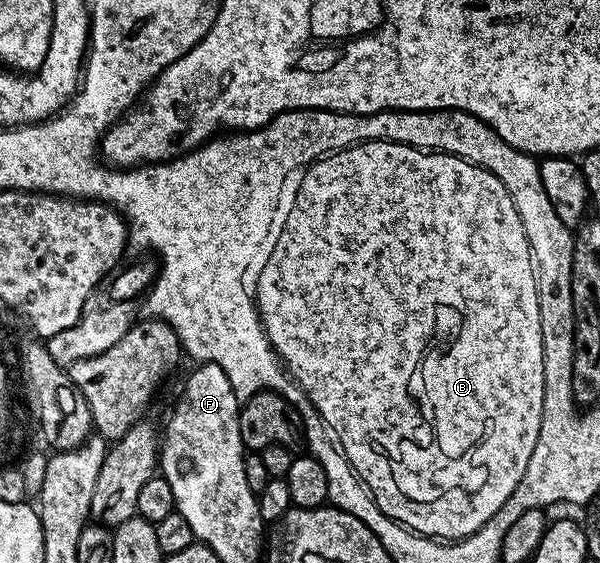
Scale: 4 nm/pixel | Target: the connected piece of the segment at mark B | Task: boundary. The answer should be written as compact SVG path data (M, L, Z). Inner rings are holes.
M364 141L306 166L301 174L302 189L306 194L289 202L284 222L277 232L276 247L268 263L257 270L256 304L262 326L266 328L266 338L273 345L278 360L326 420L330 432L350 460L354 472L370 490L380 511L423 537L453 543L480 531L480 527L504 507L508 495L516 491L516 483L520 483L520 475L524 475L524 467L528 467L528 459L532 459L532 450L540 435L544 407L544 343L540 339L540 303L536 303L534 258L530 256L530 244L524 235L524 223L520 223L516 203L512 203L512 195L508 195L504 183L500 183L496 175L463 157L453 157L451 153L416 149L418 177L404 177L402 167L402 187L390 191L394 197L386 197L384 193L376 197L376 193L372 195L364 189L368 187L368 181L364 179L370 175L376 177L376 173L386 175L388 171L382 169L382 163L392 155L394 141ZM396 193L414 199L396 199Z

